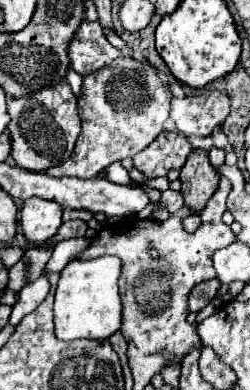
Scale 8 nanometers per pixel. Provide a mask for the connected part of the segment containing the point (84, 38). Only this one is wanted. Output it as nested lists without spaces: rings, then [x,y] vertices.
[[[84,20],[74,42],[70,42],[70,62],[80,76],[96,74],[120,56],[124,54],[106,40],[100,22]]]

